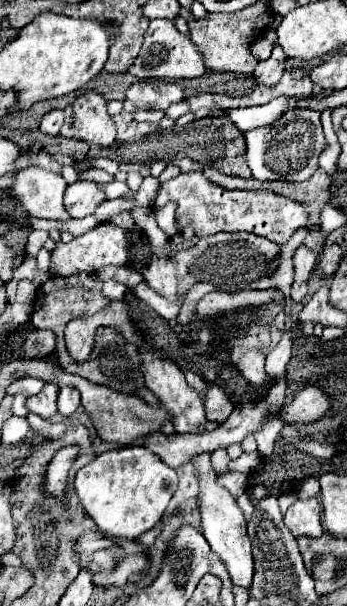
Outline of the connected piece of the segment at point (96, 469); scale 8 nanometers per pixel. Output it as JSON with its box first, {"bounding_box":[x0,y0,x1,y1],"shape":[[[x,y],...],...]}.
{"bounding_box":[75,446,177,540],"shape":[[[121,446],[107,450],[95,456],[75,476],[75,492],[85,514],[103,534],[127,540],[135,540],[161,520],[175,490],[177,472],[143,446]]]}

